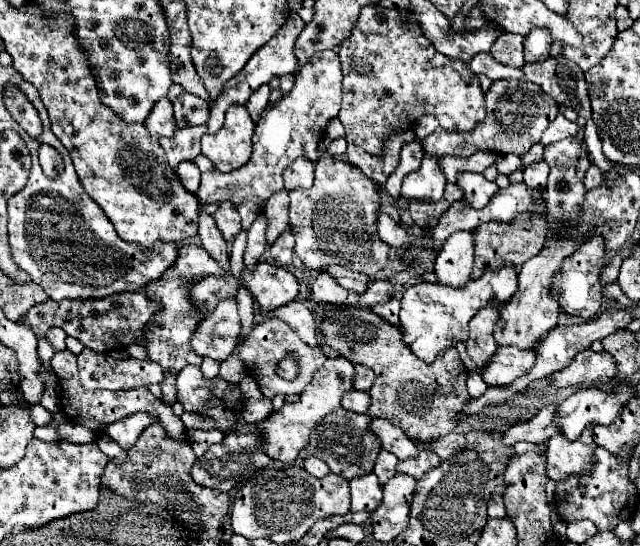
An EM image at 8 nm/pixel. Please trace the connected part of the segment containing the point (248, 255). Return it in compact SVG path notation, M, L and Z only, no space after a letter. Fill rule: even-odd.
M263 214L253 222L251 230L247 232L247 248L245 248L245 266L253 268L261 254L265 252L265 230L267 230L267 220Z

